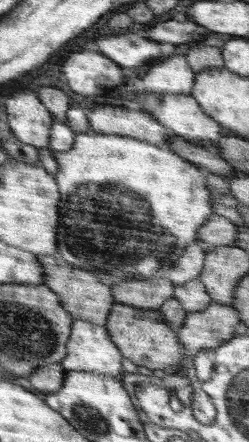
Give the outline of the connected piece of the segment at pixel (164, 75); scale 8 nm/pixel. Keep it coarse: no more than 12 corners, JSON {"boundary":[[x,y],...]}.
{"boundary":[[185,56],[153,64],[143,91],[192,97],[196,74]]}

